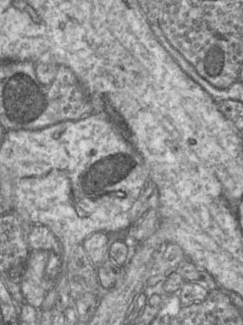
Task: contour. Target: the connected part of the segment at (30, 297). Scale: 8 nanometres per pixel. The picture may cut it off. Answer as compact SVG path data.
M31 250L21 280L21 292L27 304L41 309L46 292L43 277L49 255L45 250Z

